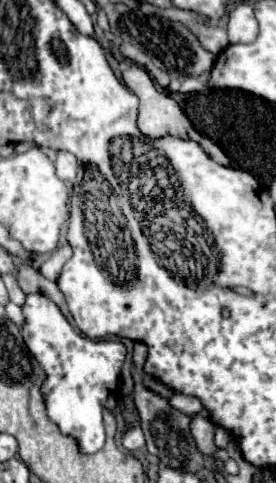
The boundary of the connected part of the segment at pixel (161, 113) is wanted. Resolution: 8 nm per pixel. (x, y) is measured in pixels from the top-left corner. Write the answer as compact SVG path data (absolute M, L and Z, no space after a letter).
M122 63L120 69L124 83L140 99L138 129L150 139L160 139L166 135L188 139L186 115L172 97L156 91L154 81L146 73L146 69L126 63Z

